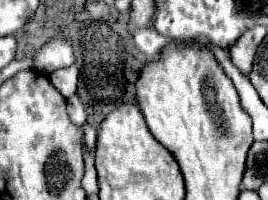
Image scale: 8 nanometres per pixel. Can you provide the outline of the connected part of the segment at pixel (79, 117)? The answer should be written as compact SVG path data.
M74 94L72 98L68 98L68 118L70 122L74 122L74 126L82 126L86 122L86 112L84 112L84 106L80 102L80 98Z

